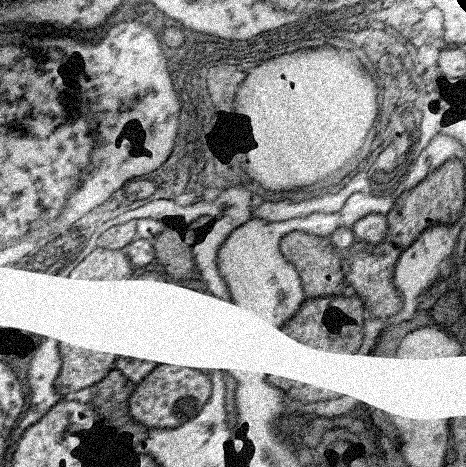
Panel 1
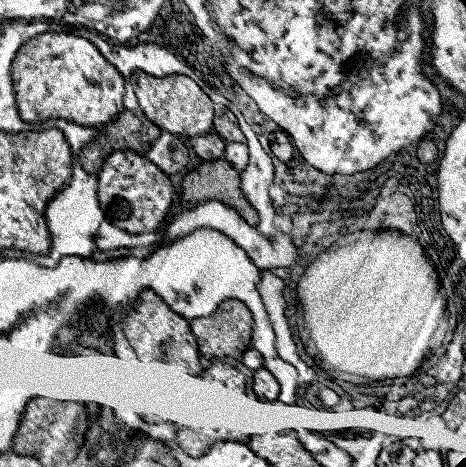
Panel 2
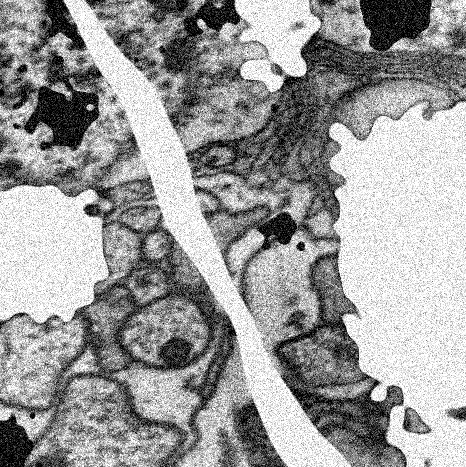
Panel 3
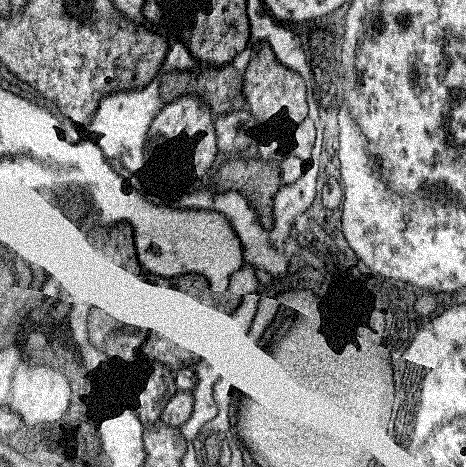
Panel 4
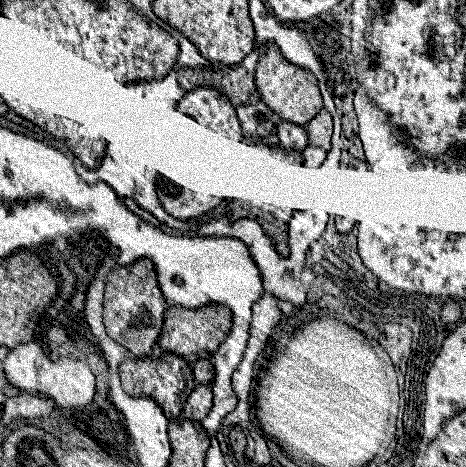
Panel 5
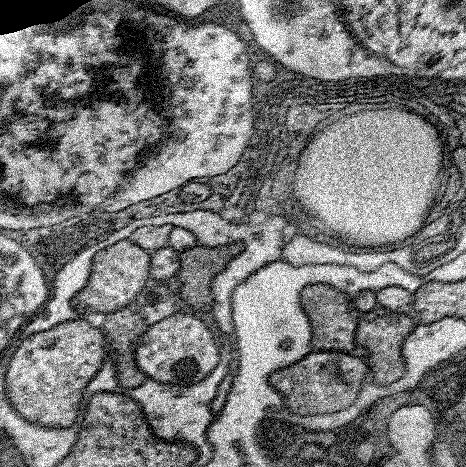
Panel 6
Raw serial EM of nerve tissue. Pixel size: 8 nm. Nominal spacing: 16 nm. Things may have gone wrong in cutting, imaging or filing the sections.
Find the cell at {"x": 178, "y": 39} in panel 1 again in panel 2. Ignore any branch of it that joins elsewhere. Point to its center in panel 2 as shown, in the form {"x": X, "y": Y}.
{"x": 427, "y": 150}

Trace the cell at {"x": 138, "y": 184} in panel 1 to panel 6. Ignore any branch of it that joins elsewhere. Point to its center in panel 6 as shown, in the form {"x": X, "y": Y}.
{"x": 193, "y": 192}

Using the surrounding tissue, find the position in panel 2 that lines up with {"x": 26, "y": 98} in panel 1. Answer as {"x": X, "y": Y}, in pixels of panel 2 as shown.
{"x": 354, "y": 17}

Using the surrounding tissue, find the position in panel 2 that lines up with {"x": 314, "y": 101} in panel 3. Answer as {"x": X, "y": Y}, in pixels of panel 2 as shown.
{"x": 374, "y": 206}

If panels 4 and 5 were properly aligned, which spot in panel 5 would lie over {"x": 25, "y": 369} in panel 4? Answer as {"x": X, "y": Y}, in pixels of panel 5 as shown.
{"x": 49, "y": 359}

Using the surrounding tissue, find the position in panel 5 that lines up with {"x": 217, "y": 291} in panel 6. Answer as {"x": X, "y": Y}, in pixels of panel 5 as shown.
{"x": 242, "y": 224}

